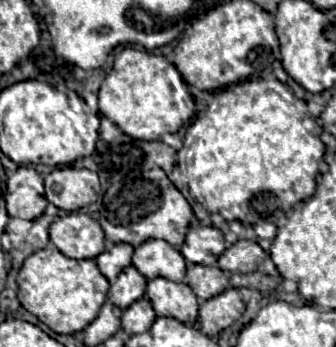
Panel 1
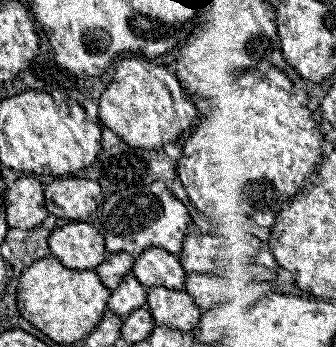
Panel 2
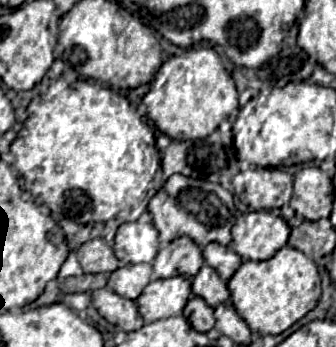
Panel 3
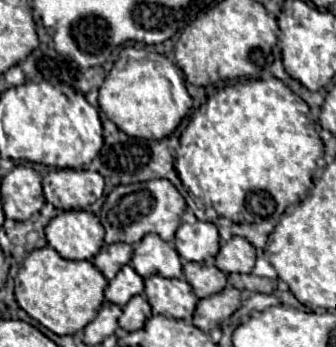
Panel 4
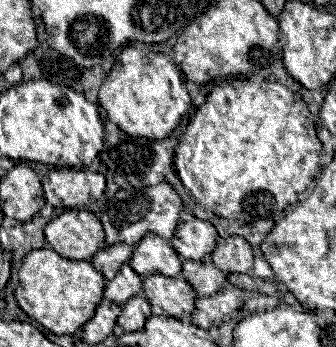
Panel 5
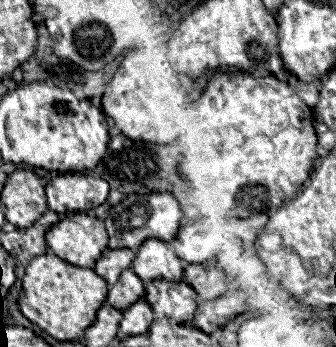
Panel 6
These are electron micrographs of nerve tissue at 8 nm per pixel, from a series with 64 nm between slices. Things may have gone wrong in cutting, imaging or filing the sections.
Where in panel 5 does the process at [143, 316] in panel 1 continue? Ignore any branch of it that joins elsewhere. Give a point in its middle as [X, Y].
[134, 316]

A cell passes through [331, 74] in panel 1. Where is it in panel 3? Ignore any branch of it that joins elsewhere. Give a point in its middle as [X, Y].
[19, 48]

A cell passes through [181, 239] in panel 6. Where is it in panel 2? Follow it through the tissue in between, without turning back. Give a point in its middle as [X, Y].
[202, 254]

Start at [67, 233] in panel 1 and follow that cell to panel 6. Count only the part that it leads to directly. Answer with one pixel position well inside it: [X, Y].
[81, 239]

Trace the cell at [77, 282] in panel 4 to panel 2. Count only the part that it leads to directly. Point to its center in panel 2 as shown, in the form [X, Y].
[66, 306]

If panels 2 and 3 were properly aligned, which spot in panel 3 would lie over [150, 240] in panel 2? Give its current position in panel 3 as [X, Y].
[186, 230]

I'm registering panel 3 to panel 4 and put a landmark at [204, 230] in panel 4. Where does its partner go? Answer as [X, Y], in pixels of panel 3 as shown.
[131, 230]

